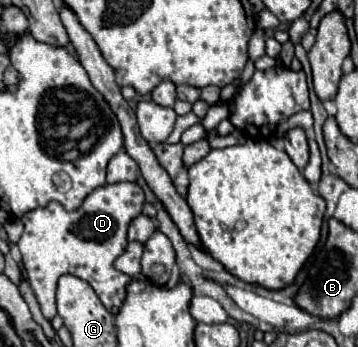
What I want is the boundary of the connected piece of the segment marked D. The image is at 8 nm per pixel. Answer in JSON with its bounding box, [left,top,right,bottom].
[18,182,144,318]

